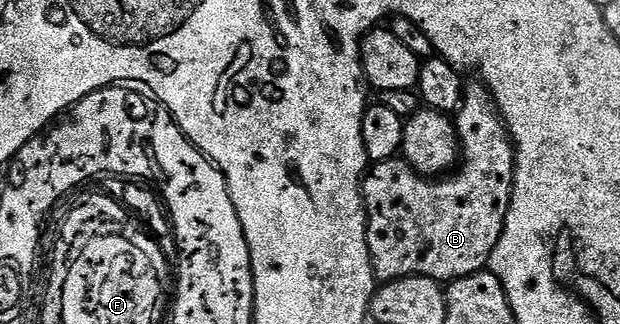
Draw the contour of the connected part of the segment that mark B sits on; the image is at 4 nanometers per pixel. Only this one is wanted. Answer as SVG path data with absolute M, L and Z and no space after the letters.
M476 83L466 87L465 101L455 113L457 134L463 145L459 157L461 165L456 171L444 178L421 176L403 158L374 163L366 171L363 195L367 213L367 246L369 257L373 259L373 275L378 281L422 276L438 282L452 282L482 271L489 263L491 250L495 250L505 229L505 219L513 197L517 149L509 137L509 129L501 118L496 100L484 83Z

